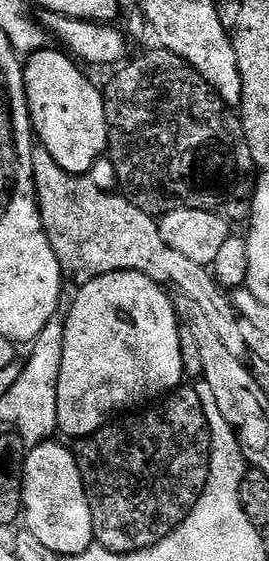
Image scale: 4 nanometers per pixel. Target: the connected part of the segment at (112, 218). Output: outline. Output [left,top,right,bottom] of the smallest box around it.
[33,152,249,355]

